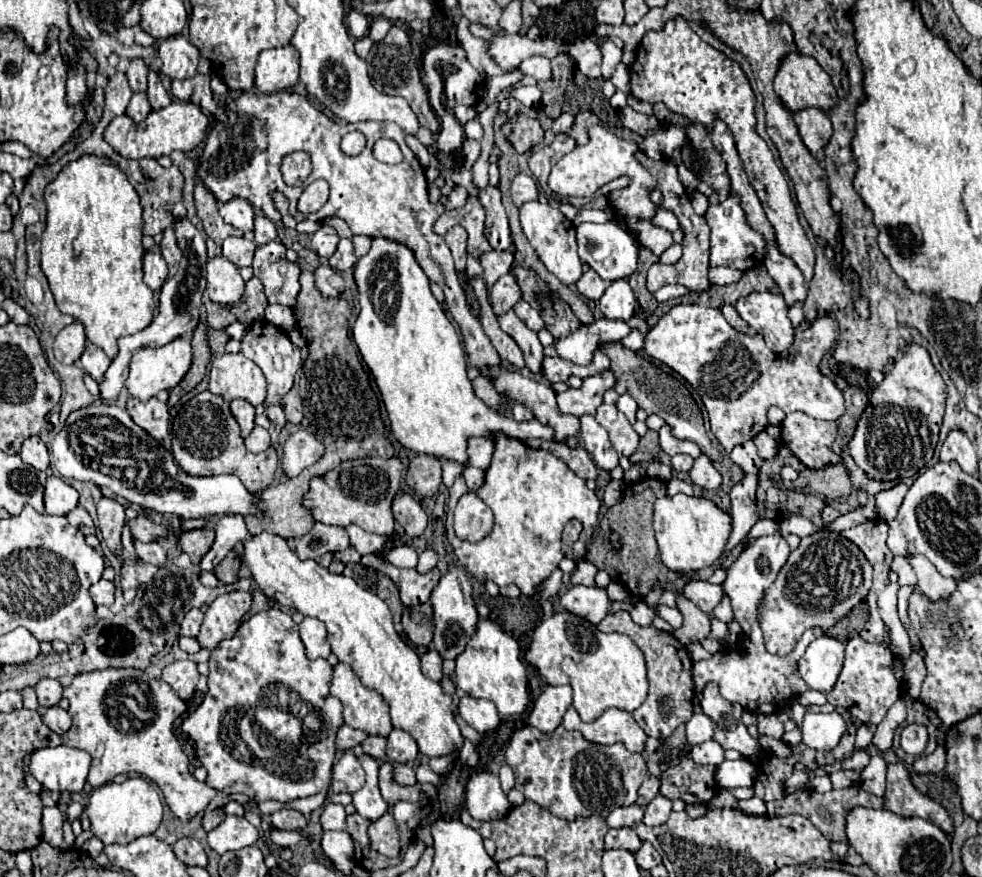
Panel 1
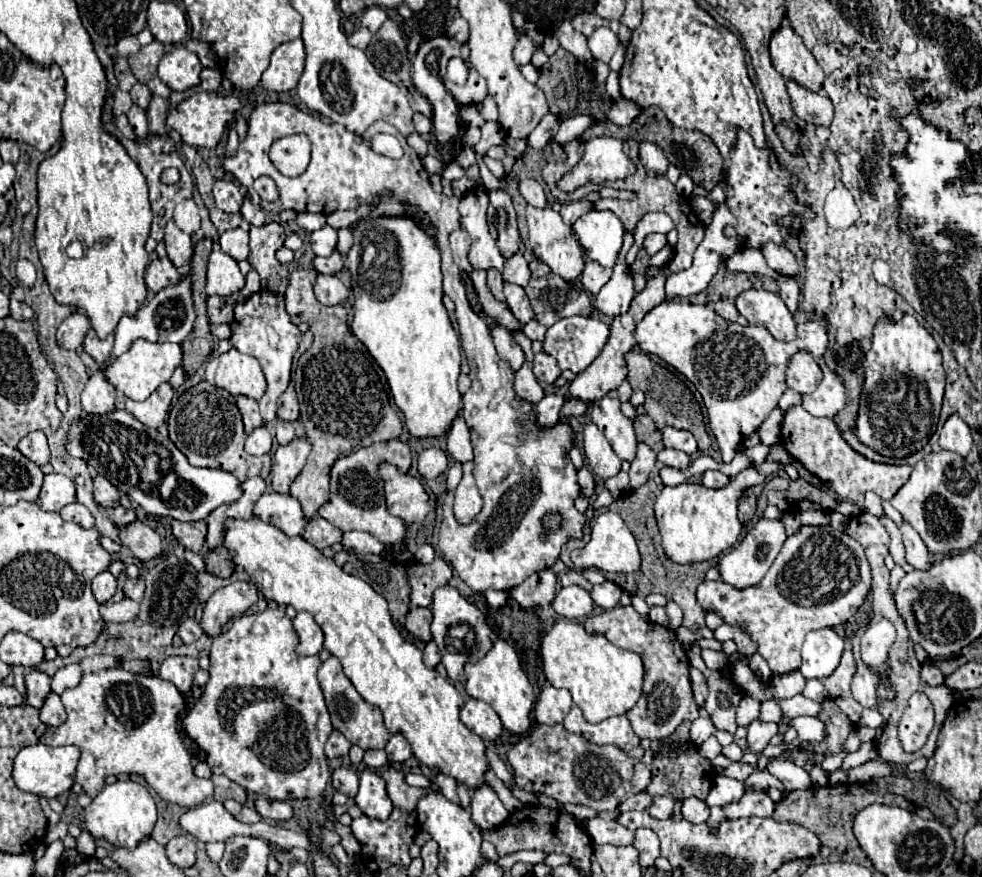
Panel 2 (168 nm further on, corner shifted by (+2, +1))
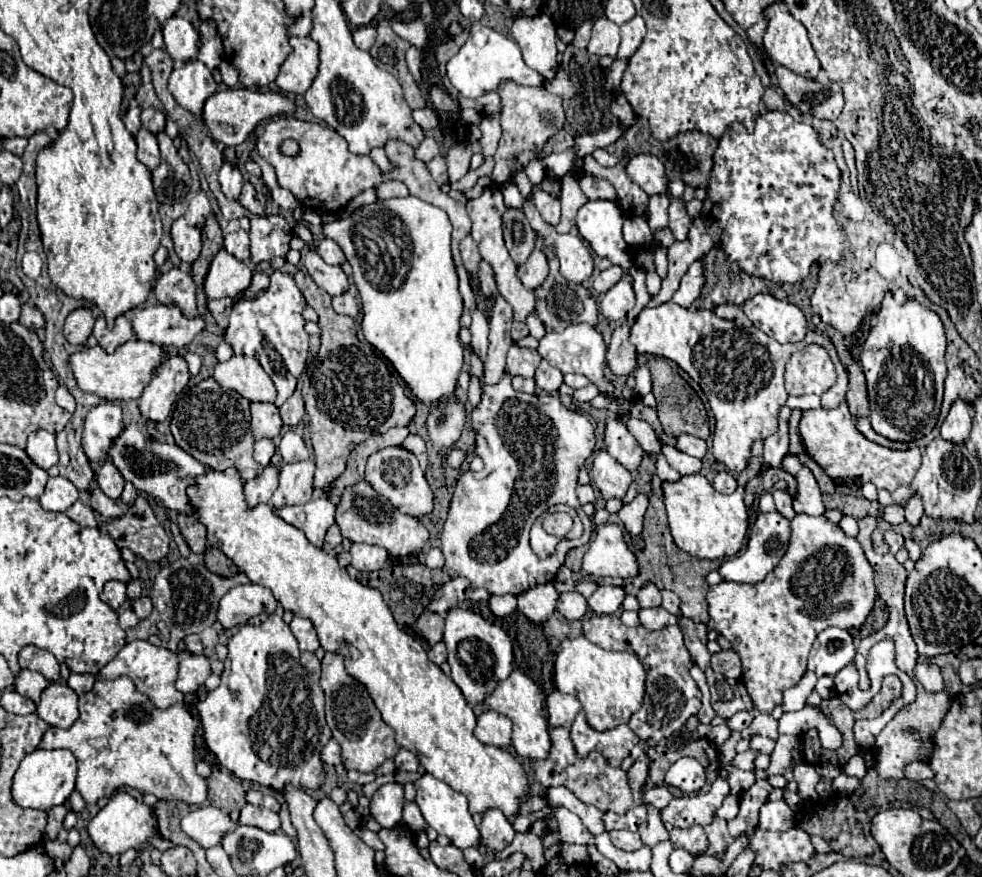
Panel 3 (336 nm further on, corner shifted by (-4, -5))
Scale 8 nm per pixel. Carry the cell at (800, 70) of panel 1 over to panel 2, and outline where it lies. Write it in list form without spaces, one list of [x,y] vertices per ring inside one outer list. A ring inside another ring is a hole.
[[[784,23],[770,39],[770,57],[774,69],[784,77],[792,79],[806,89],[818,93],[824,83],[824,71],[816,63],[814,55],[806,49],[804,41],[796,31]]]

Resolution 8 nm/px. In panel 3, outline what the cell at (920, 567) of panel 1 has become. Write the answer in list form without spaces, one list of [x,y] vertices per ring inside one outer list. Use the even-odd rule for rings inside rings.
[[[912,495],[908,501],[906,501],[906,521],[910,525],[918,525],[924,509],[922,509],[922,499],[918,499],[918,495]]]

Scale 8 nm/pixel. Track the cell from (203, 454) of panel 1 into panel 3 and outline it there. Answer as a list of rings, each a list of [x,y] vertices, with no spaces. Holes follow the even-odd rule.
[[[214,377],[200,381],[196,387],[190,387],[180,395],[172,413],[170,429],[178,447],[212,469],[222,471],[234,465],[244,481],[262,473],[262,465],[252,459],[254,437],[250,431],[250,401],[236,391],[222,389]]]

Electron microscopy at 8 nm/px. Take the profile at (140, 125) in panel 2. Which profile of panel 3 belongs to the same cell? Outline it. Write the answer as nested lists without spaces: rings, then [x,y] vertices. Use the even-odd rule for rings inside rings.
[[[142,127],[140,133],[136,135],[136,143],[138,143],[138,161],[144,163],[150,171],[156,169],[160,165],[160,151],[158,151],[156,135],[152,135],[150,131]]]

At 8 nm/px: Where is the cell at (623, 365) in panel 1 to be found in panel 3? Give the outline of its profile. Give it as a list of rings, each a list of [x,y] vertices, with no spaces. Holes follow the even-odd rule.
[[[652,357],[648,361],[648,367],[650,367],[652,379],[654,379],[654,395],[656,395],[656,401],[658,401],[658,405],[656,405],[658,419],[662,423],[666,435],[678,437],[682,433],[688,433],[688,435],[696,435],[700,439],[708,439],[710,437],[708,415],[706,415],[706,407],[704,407],[702,399],[698,397],[698,393],[682,379],[682,375],[666,359]]]

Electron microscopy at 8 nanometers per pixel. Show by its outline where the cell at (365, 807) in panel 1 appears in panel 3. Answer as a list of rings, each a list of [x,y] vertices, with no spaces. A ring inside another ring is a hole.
[[[386,783],[382,785],[372,801],[370,801],[370,815],[384,827],[392,829],[402,823],[402,807],[404,807],[404,789],[400,783]]]

